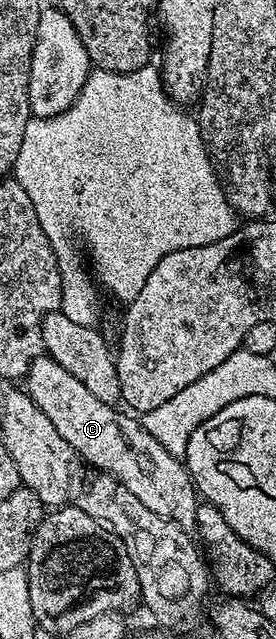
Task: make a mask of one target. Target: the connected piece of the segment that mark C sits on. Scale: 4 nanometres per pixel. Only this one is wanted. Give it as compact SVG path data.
M47 354L40 355L30 365L26 383L28 397L35 402L38 410L42 410L42 414L46 414L46 418L50 418L50 422L54 422L54 430L58 430L58 434L66 438L79 459L81 456L86 463L93 464L96 470L112 476L119 484L126 486L126 490L130 490L130 494L134 494L134 498L138 498L138 502L145 504L149 510L154 510L154 514L175 520L185 530L195 529L198 493L187 467L177 457L170 455L162 442L151 436L135 415L127 411L115 412L117 409L113 405L94 398L94 394L90 394L90 390L86 390L86 386L82 386L82 382L78 382L74 374L70 374L70 370L66 370Z

